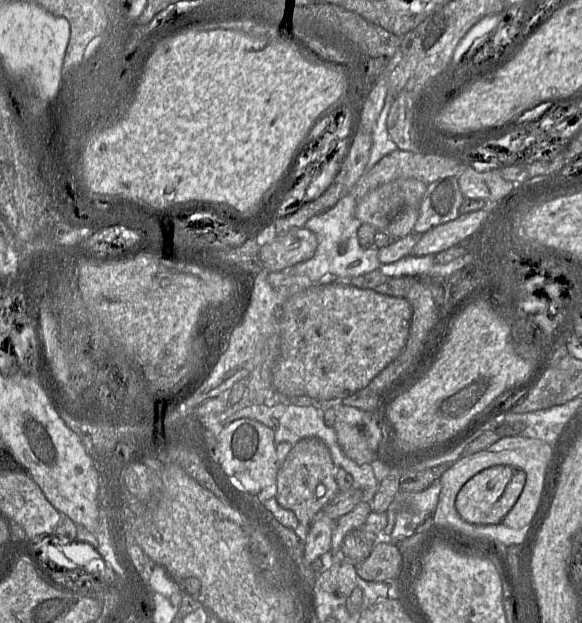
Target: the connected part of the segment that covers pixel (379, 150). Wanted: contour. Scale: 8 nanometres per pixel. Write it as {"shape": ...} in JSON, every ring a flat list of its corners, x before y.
{"shape":[[388,90,384,106,373,126,372,146,365,171,370,170,385,155,398,149,397,145,391,140,386,125,387,116,393,100,394,96]]}

